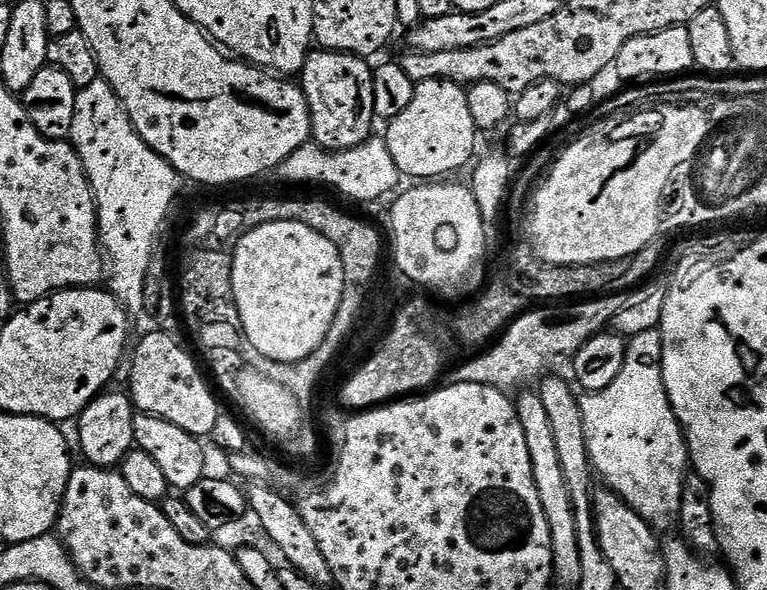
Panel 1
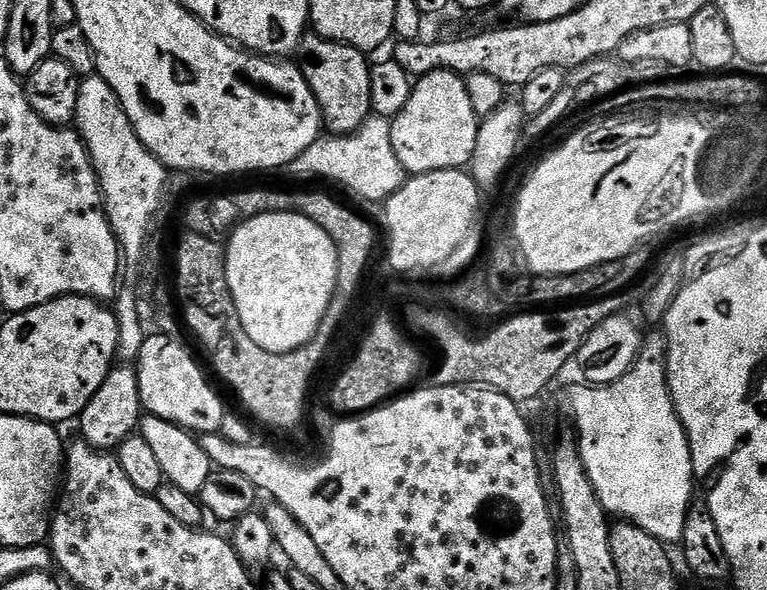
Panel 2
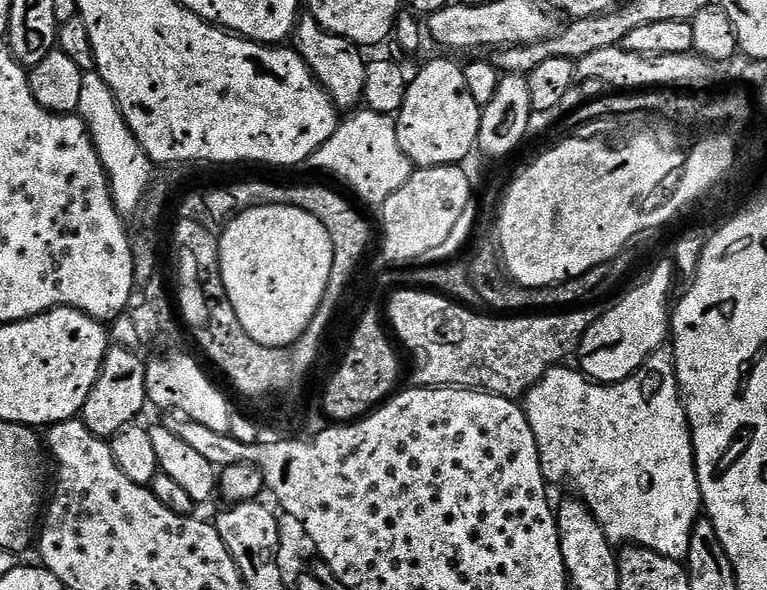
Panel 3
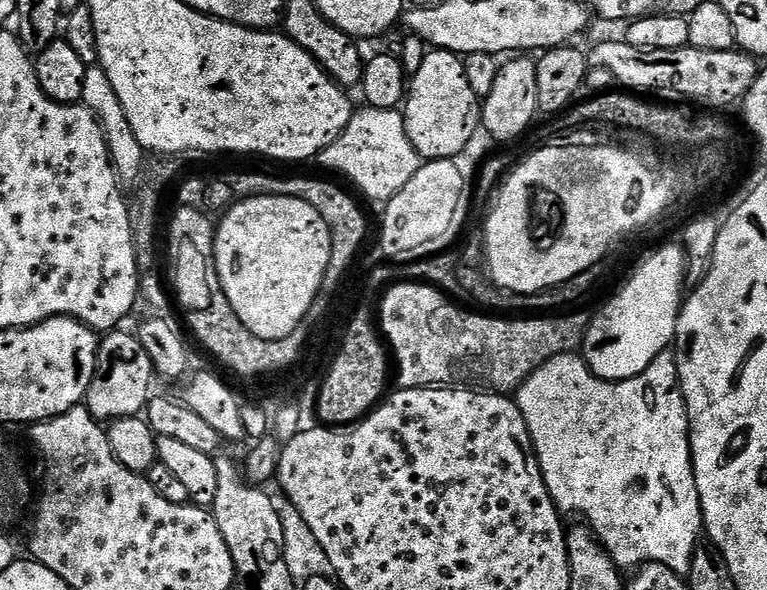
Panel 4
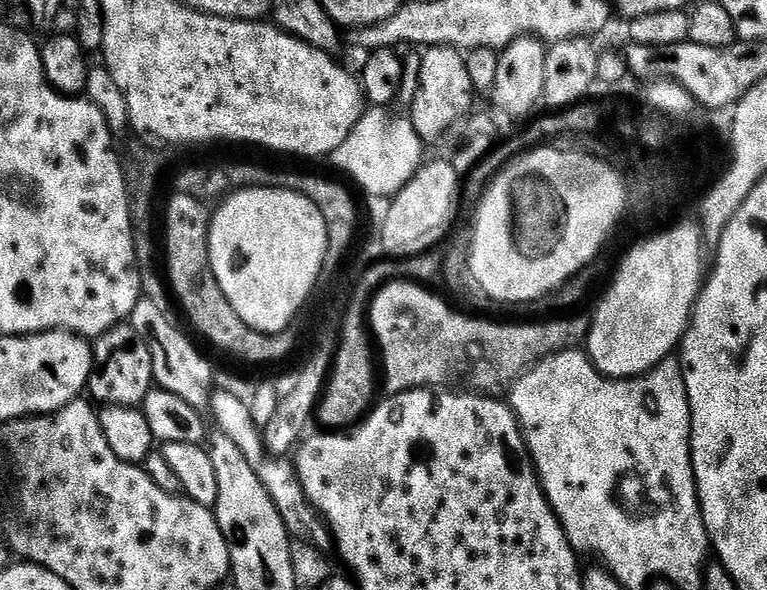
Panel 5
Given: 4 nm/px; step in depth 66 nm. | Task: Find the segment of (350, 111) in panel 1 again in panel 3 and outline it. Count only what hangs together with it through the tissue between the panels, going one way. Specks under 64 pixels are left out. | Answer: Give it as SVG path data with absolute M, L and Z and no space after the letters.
M311 14L301 15L290 40L296 53L304 59L308 68L316 75L318 83L328 91L328 96L336 103L337 109L356 110L361 107L366 90L368 60L357 45L351 44L349 40L338 34L330 34L330 30L320 26Z

